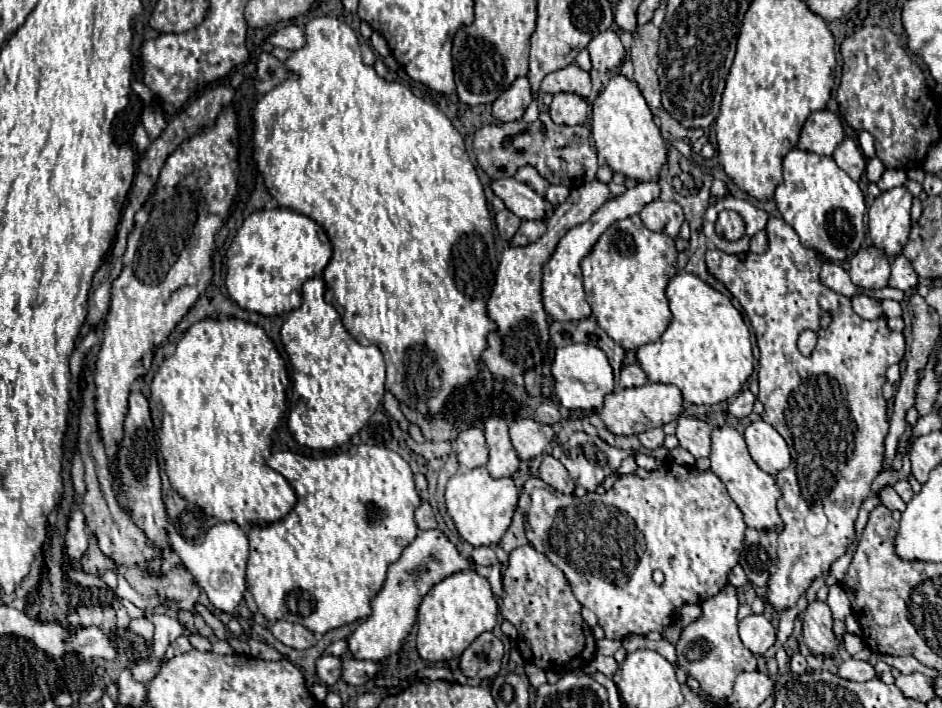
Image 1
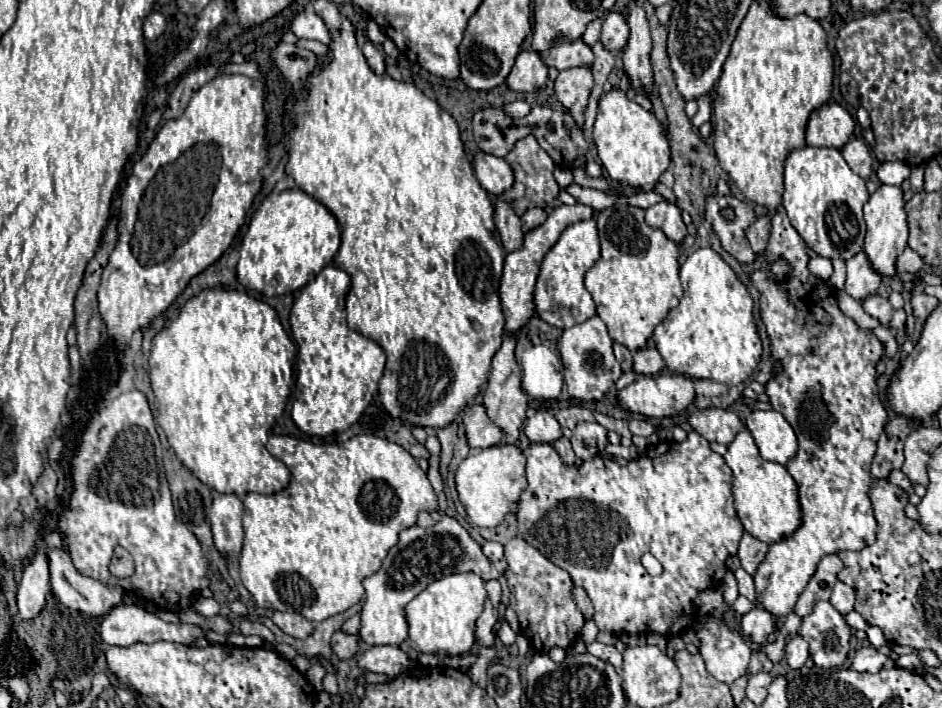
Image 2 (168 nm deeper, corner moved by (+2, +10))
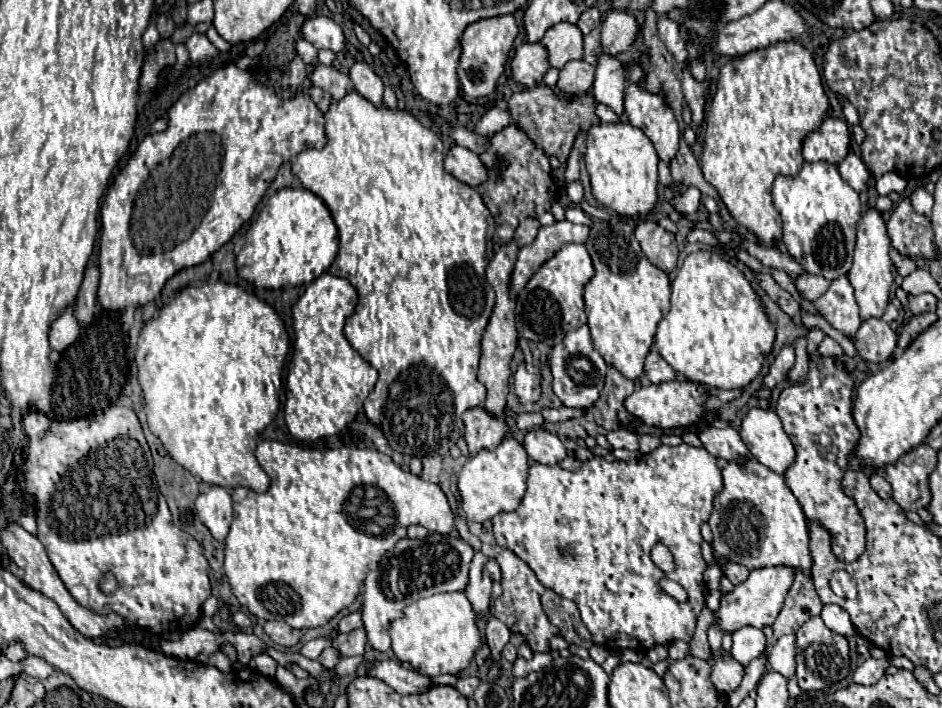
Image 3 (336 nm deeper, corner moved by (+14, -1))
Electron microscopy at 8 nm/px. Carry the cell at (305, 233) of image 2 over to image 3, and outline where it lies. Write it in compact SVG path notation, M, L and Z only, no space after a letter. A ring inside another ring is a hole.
M282 188L270 196L266 206L260 210L258 218L250 224L246 232L246 244L236 258L236 266L238 274L244 280L252 282L256 288L278 290L312 282L312 278L318 278L330 268L330 264L336 258L336 252L338 252L338 228L332 220L328 206L314 192L306 188Z

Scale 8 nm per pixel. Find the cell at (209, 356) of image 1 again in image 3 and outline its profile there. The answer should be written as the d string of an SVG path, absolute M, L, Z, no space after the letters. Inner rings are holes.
M206 280L202 286L184 286L170 304L166 304L158 316L150 318L142 330L140 330L137 350L135 354L136 366L138 366L138 380L142 386L142 394L144 402L146 402L146 416L148 416L148 426L152 430L152 434L156 434L164 448L168 450L168 454L186 470L190 470L196 478L202 478L202 482L208 484L216 484L216 486L224 486L224 488L234 488L234 486L248 486L256 492L266 492L270 486L270 478L268 474L262 470L262 466L258 464L254 450L256 450L256 442L260 436L260 430L264 430L276 416L276 412L280 407L278 398L278 388L282 385L282 375L285 360L290 348L290 338L286 332L286 326L282 322L282 318L274 312L272 306L268 306L264 300L260 300L256 294L244 290L242 286L236 284L228 284L222 280Z

